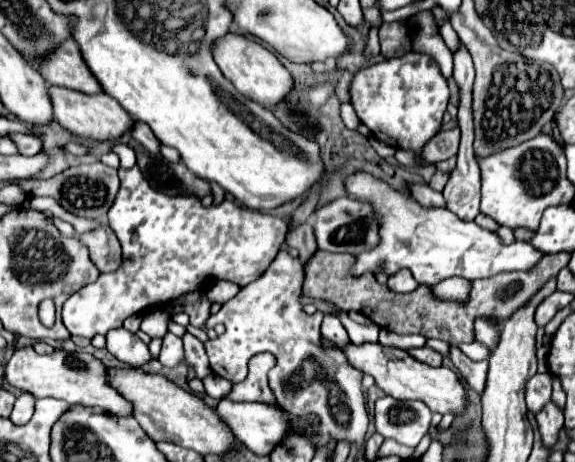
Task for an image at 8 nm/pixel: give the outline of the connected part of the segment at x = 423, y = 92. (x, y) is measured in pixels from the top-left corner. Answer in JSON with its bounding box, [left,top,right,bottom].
[350,52,448,150]

